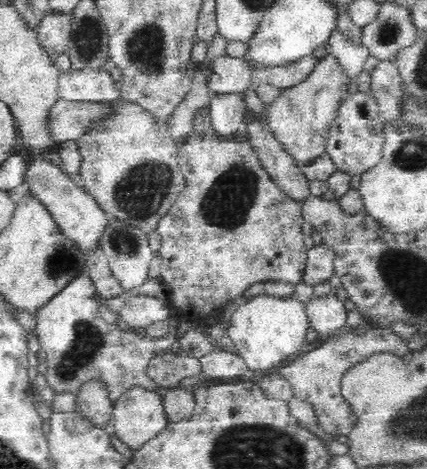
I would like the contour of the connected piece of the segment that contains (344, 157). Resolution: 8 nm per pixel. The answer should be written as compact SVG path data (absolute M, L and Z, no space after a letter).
M358 91L341 102L336 118L330 125L326 143L326 152L332 157L338 170L359 177L379 161L383 143L380 121L377 102L373 96Z

